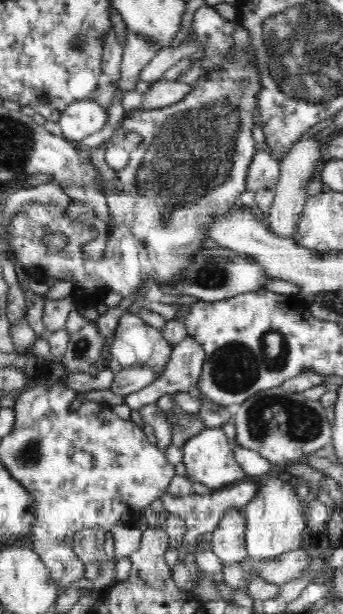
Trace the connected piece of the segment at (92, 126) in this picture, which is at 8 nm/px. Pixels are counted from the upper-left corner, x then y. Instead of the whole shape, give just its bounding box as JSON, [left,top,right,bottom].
[58,98,108,143]

